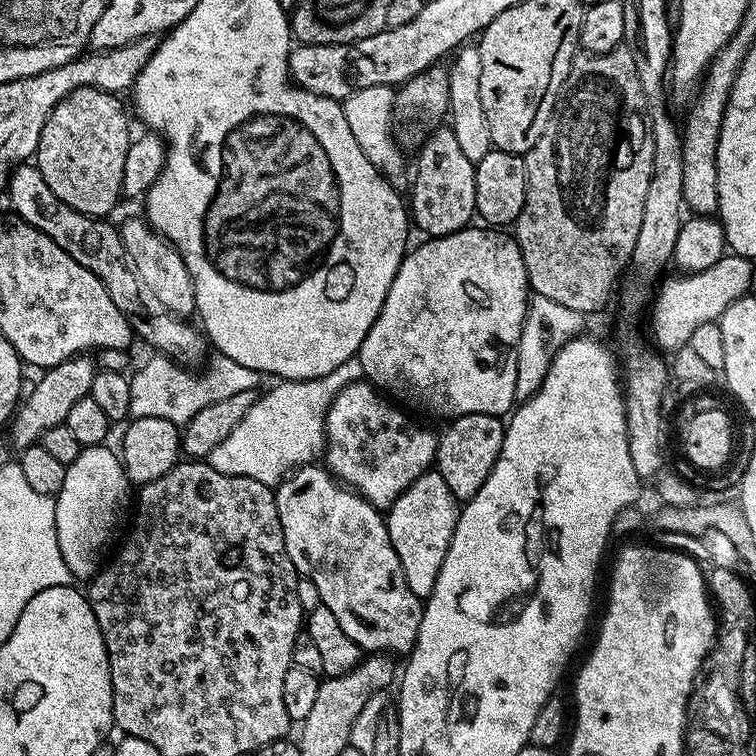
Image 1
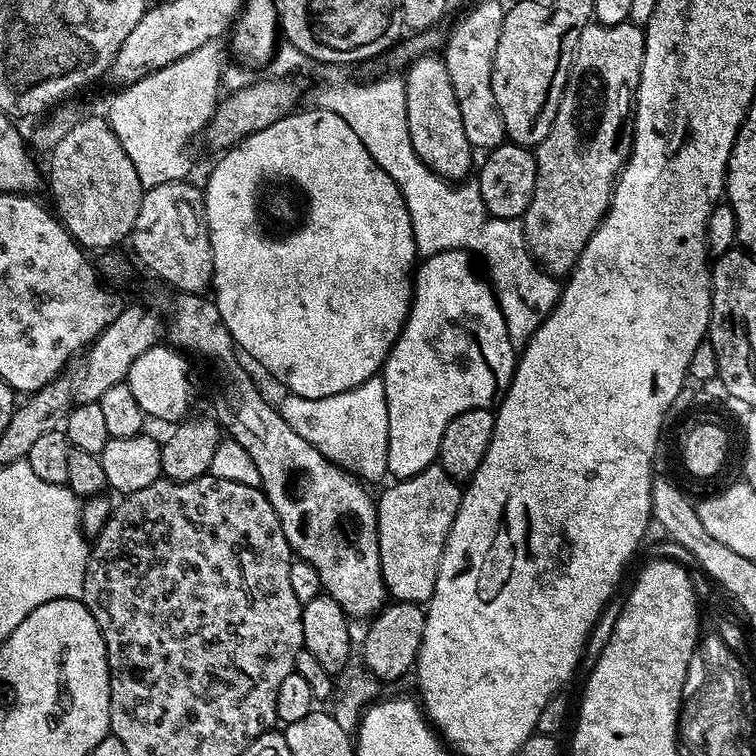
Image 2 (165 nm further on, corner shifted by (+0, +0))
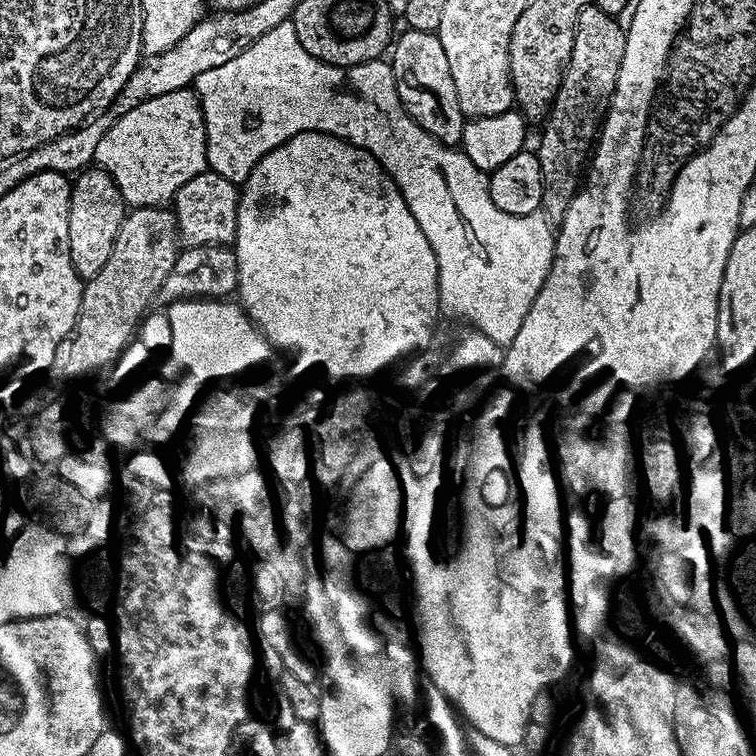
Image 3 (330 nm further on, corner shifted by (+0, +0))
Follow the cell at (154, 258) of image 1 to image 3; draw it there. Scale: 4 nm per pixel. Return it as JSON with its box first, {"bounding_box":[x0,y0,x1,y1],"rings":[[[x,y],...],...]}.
{"bounding_box":[174,170,240,246],"rings":[[[207,170],[190,178],[174,197],[176,231],[181,241],[188,246],[194,244],[231,245],[236,239],[239,201],[240,193],[237,185],[222,178],[222,174]]]}

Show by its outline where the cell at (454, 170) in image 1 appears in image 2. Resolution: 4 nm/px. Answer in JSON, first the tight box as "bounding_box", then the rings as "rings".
{"bounding_box":[403,54,474,182],"rings":[[[436,54],[416,57],[403,73],[406,86],[406,118],[410,130],[410,142],[415,152],[429,169],[437,171],[445,179],[460,182],[467,179],[472,166],[474,149],[466,138],[462,126],[462,114],[458,110],[458,98],[454,98],[454,86],[450,86],[450,74],[443,59]]]}

